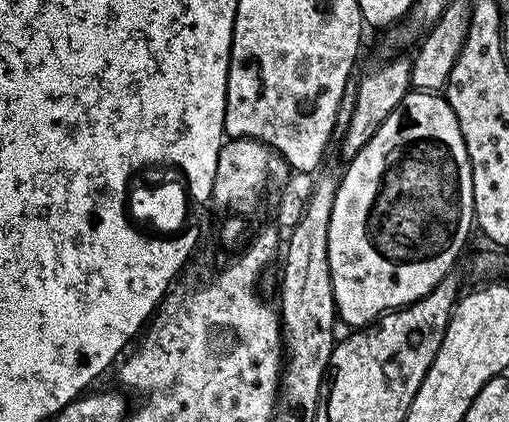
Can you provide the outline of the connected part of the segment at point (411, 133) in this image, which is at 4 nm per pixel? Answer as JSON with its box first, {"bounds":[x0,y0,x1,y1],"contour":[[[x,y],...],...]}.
{"bounds":[329,91,475,327],"contour":[[[409,91],[409,92],[407,92],[407,94],[406,94],[406,95],[405,95],[405,99],[401,99],[401,103],[400,103],[400,104],[399,104],[399,105],[398,105],[398,107],[396,107],[396,109],[395,109],[395,110],[393,110],[393,111],[392,111],[392,113],[391,113],[391,114],[390,114],[390,115],[389,115],[389,119],[385,119],[385,123],[381,123],[381,127],[377,127],[377,135],[373,135],[373,139],[369,139],[369,143],[365,143],[365,147],[361,147],[361,151],[360,151],[360,152],[359,152],[359,153],[358,153],[358,155],[356,155],[356,156],[355,156],[355,157],[352,157],[352,158],[350,158],[350,160],[348,160],[348,161],[347,161],[347,162],[346,162],[346,164],[347,164],[347,170],[345,170],[345,171],[344,171],[344,173],[343,173],[343,177],[342,177],[342,176],[341,176],[341,180],[340,180],[340,181],[339,181],[339,190],[338,190],[338,191],[337,191],[337,195],[336,195],[336,196],[335,196],[335,198],[334,198],[334,199],[333,199],[333,215],[332,215],[332,216],[331,216],[331,218],[330,218],[330,219],[329,219],[329,271],[330,271],[330,272],[331,272],[331,278],[332,278],[332,279],[333,279],[333,295],[334,295],[334,296],[335,296],[335,312],[336,312],[336,314],[337,314],[337,317],[338,317],[338,320],[339,320],[339,321],[340,321],[340,322],[342,322],[342,324],[343,324],[343,321],[344,321],[344,323],[345,323],[345,324],[347,324],[347,325],[351,325],[351,326],[347,326],[347,327],[366,327],[366,326],[368,326],[368,325],[370,325],[370,324],[372,324],[372,323],[374,323],[374,322],[376,322],[376,321],[378,321],[378,320],[379,320],[379,318],[380,318],[380,317],[382,317],[382,316],[383,316],[383,314],[384,314],[384,313],[390,313],[390,312],[391,312],[391,310],[393,310],[393,309],[404,309],[404,307],[406,307],[406,305],[411,305],[411,304],[413,304],[413,302],[415,302],[415,301],[420,301],[420,299],[421,299],[421,298],[423,298],[423,297],[427,297],[427,296],[429,296],[429,295],[430,295],[430,293],[431,293],[431,292],[432,292],[432,291],[433,291],[433,290],[435,290],[435,289],[436,289],[436,288],[437,288],[437,287],[438,287],[438,285],[439,285],[439,284],[440,284],[440,283],[441,283],[441,279],[442,279],[442,278],[443,278],[443,276],[445,276],[445,275],[446,275],[446,273],[449,273],[449,272],[452,272],[452,270],[454,270],[454,269],[455,269],[455,268],[456,268],[456,266],[455,266],[455,260],[457,260],[457,259],[458,259],[458,257],[459,257],[459,252],[461,252],[461,251],[462,251],[462,249],[463,249],[463,244],[465,244],[465,243],[466,243],[466,241],[467,241],[467,236],[469,236],[469,235],[470,235],[470,233],[471,233],[471,229],[472,229],[472,233],[473,233],[473,226],[474,226],[474,225],[475,225],[475,208],[474,208],[474,207],[473,207],[473,175],[472,175],[472,174],[471,174],[471,160],[470,160],[470,159],[469,159],[469,155],[468,155],[468,154],[467,154],[467,148],[466,148],[466,147],[465,147],[465,139],[464,139],[464,138],[463,138],[463,136],[462,136],[462,135],[461,135],[461,127],[460,127],[460,126],[459,126],[459,124],[458,124],[458,123],[457,123],[457,115],[453,115],[453,111],[452,111],[452,110],[451,110],[451,108],[450,108],[450,107],[449,107],[449,103],[448,103],[448,102],[447,102],[447,99],[446,99],[446,96],[443,96],[443,95],[440,95],[440,94],[438,94],[438,93],[420,93],[420,92],[418,92],[418,91]]]}

